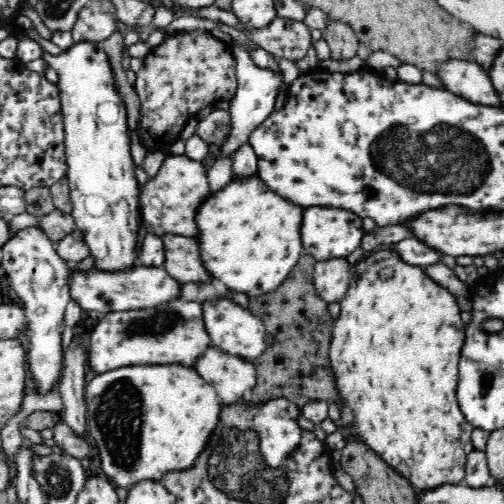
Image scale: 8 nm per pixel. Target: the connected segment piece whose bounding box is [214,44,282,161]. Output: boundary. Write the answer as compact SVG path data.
M232 44L230 51L234 55L237 86L234 96L229 99L230 128L227 129L226 138L220 144L216 144L219 146L219 150L214 154L215 161L218 158L234 156L242 146L249 144L249 136L252 131L258 128L258 124L262 124L264 119L268 118L268 114L274 110L277 89L282 83L282 77L278 73L274 73L268 68L258 67L252 60L250 53L240 45Z

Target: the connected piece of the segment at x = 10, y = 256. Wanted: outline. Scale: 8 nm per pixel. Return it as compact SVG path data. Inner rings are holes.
M26 226L13 234L13 237L7 240L2 247L4 252L2 266L10 285L14 288L19 296L20 305L25 311L25 318L30 321L32 329L32 343L30 343L30 368L33 369L34 376L41 381L41 390L38 393L46 393L57 380L63 364L63 351L61 347L61 330L64 323L65 308L72 299L71 282L73 274L76 273L74 265L71 262L64 262L54 248L54 240L48 233L42 229L42 226Z

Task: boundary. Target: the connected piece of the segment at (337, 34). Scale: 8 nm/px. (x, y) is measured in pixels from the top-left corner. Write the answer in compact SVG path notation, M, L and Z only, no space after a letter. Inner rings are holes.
M332 20L322 38L327 41L330 47L330 58L350 61L350 58L358 56L360 40L346 24Z

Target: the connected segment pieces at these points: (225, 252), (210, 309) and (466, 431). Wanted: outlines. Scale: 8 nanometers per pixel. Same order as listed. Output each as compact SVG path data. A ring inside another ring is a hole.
M258 175L250 182L231 180L224 190L210 196L194 218L200 230L200 260L206 272L228 290L248 297L274 292L292 272L296 260L304 255L300 242L302 208L278 200Z
M222 300L216 306L206 306L204 309L206 310L206 326L208 326L214 347L250 362L264 354L267 349L266 328L260 317L250 314L248 310L244 310L231 300Z
M392 250L376 252L376 254L372 254L363 262L354 264L352 269L353 279L350 281L345 299L340 303L341 313L335 320L329 342L331 382L334 385L336 400L339 402L340 430L327 435L324 441L331 448L337 448L338 450L342 450L352 443L360 443L368 446L374 452L374 456L380 456L379 460L382 460L383 464L390 467L390 470L396 471L398 475L420 492L433 491L445 484L464 484L463 480L465 479L468 456L470 456L471 452L475 451L471 441L471 436L475 428L466 422L466 418L464 418L462 411L458 408L458 402L456 402L458 358L460 358L460 348L462 348L462 340L464 340L464 324L460 320L461 310L458 308L457 303L454 302L455 295L442 288L442 286L438 286L436 282L430 282L430 278L424 274L422 267L408 267L406 264L402 264L394 256ZM388 268L390 268L392 276L390 278L388 276L382 278L380 272L388 272Z

